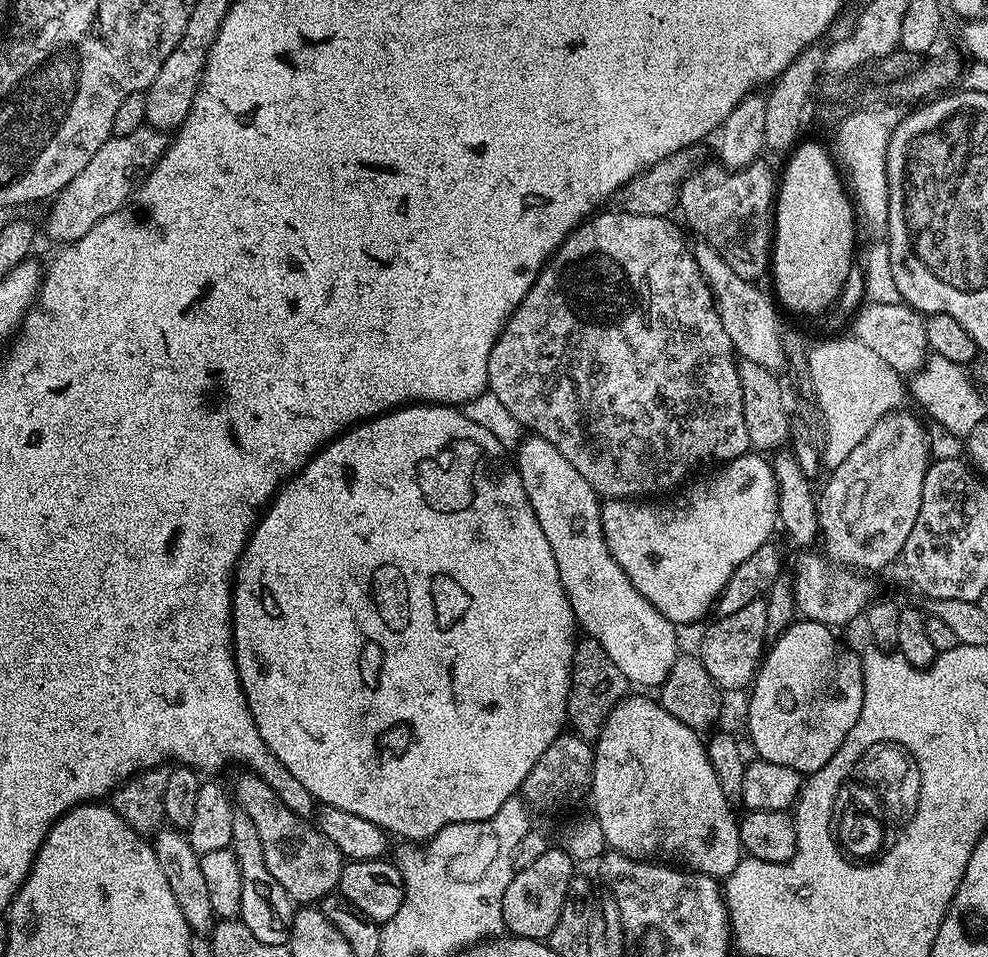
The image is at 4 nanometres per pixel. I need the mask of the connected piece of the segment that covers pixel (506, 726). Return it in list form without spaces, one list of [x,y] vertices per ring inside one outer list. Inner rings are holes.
[[[410,404],[393,408],[383,416],[374,416],[341,432],[335,440],[329,440],[277,491],[271,503],[263,509],[260,519],[253,527],[252,535],[248,537],[244,553],[240,555],[232,585],[232,646],[236,653],[236,669],[258,734],[262,734],[266,746],[276,755],[278,762],[282,762],[282,766],[286,766],[286,770],[290,770],[290,774],[294,774],[294,778],[298,778],[298,782],[306,786],[313,801],[321,805],[329,804],[350,814],[358,814],[358,818],[366,818],[366,822],[374,822],[374,826],[384,829],[389,834],[395,833],[395,828],[408,827],[412,832],[424,832],[431,824],[440,826],[492,818],[494,814],[498,814],[498,810],[502,810],[502,806],[510,797],[521,791],[526,776],[534,769],[534,764],[542,758],[543,751],[554,742],[556,736],[561,734],[560,723],[563,725],[567,721],[568,687],[572,685],[572,655],[576,649],[577,639],[576,615],[572,612],[570,602],[566,598],[562,578],[558,578],[558,562],[554,562],[554,550],[550,550],[550,542],[546,542],[546,534],[542,534],[542,526],[538,526],[534,506],[530,506],[526,486],[522,486],[520,472],[509,449],[503,448],[498,438],[494,438],[494,434],[470,422],[470,418],[466,418],[463,411],[443,404]]]

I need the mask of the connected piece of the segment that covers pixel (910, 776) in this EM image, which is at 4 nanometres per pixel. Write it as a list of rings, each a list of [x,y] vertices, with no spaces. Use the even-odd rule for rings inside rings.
[[[872,740],[868,753],[851,764],[850,774],[838,782],[838,794],[834,794],[828,836],[836,856],[848,868],[884,864],[896,844],[908,836],[908,828],[916,824],[920,800],[924,800],[924,764],[920,764],[920,756],[908,748],[905,740]]]

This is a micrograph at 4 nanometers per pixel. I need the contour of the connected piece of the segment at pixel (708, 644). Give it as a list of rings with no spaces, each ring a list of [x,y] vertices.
[[[765,601],[750,602],[735,614],[713,619],[713,624],[704,632],[698,649],[699,658],[706,668],[706,673],[717,688],[725,693],[736,692],[739,688],[747,689],[756,679],[758,665],[762,659],[762,637],[764,635]]]

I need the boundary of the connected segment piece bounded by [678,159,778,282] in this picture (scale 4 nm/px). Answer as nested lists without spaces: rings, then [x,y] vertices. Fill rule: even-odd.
[[[763,159],[755,160],[753,164],[750,166],[746,166],[745,168],[739,170],[728,171],[725,170],[719,163],[709,162],[704,165],[704,167],[699,168],[694,174],[690,174],[690,178],[686,178],[686,182],[680,187],[680,199],[678,201],[679,211],[682,213],[682,216],[692,216],[694,214],[694,210],[698,208],[698,204],[702,204],[702,194],[704,194],[704,190],[708,192],[710,190],[710,186],[720,186],[718,190],[722,192],[722,194],[734,194],[734,200],[732,200],[732,196],[728,198],[730,200],[730,204],[736,204],[738,206],[738,210],[732,214],[732,216],[736,216],[736,218],[744,218],[746,216],[746,210],[744,208],[748,208],[748,214],[750,214],[750,236],[746,238],[746,240],[734,240],[734,244],[736,246],[740,246],[740,248],[736,248],[736,250],[732,250],[730,248],[730,252],[723,252],[722,258],[726,262],[726,266],[730,266],[730,270],[734,270],[734,274],[738,274],[742,278],[746,278],[747,280],[756,282],[761,278],[760,275],[763,272],[767,273],[770,268],[770,257],[772,255],[772,250],[766,250],[765,252],[760,252],[760,248],[764,248],[764,246],[772,246],[773,244],[766,244],[766,232],[768,230],[768,217],[776,215],[776,202],[778,199],[778,176],[772,173],[772,168],[768,164],[764,164],[765,161]],[[744,246],[748,248],[758,248],[758,252],[750,252],[750,248],[748,250],[744,250]]]

